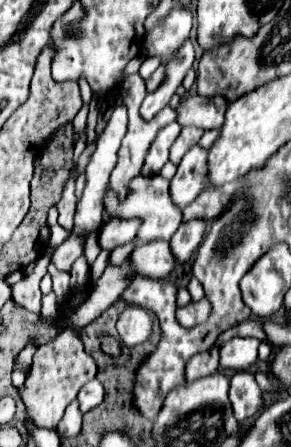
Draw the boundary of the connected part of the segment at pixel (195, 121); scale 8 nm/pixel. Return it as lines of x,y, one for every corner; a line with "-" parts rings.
190,95
182,99
178,105
178,123
180,125
194,125
202,129
220,129
224,123
224,113
228,109
228,101
224,97
200,97

